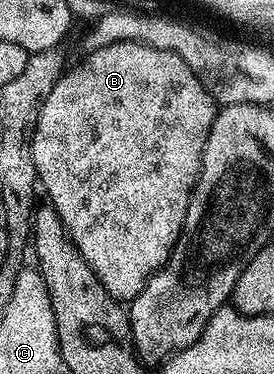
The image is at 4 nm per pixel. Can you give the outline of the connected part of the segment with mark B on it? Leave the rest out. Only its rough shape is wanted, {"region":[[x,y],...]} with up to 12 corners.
{"region":[[121,42],[52,85],[41,190],[112,298],[182,232],[216,102]]}

